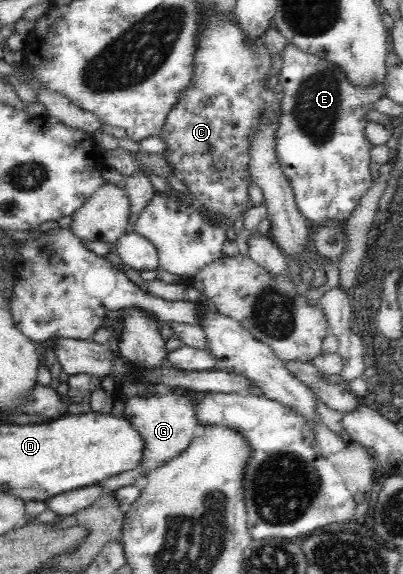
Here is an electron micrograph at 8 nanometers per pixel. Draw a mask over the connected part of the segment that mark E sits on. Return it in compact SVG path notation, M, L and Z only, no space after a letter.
M292 42L286 47L284 67L278 79L284 87L284 95L278 117L279 127L275 134L276 160L282 168L282 174L290 182L302 217L308 223L332 227L334 220L350 219L352 211L374 181L370 174L370 143L364 139L364 117L374 109L374 103L380 99L382 91L353 87L340 67L334 66L328 59L316 58L316 55L296 48Z

